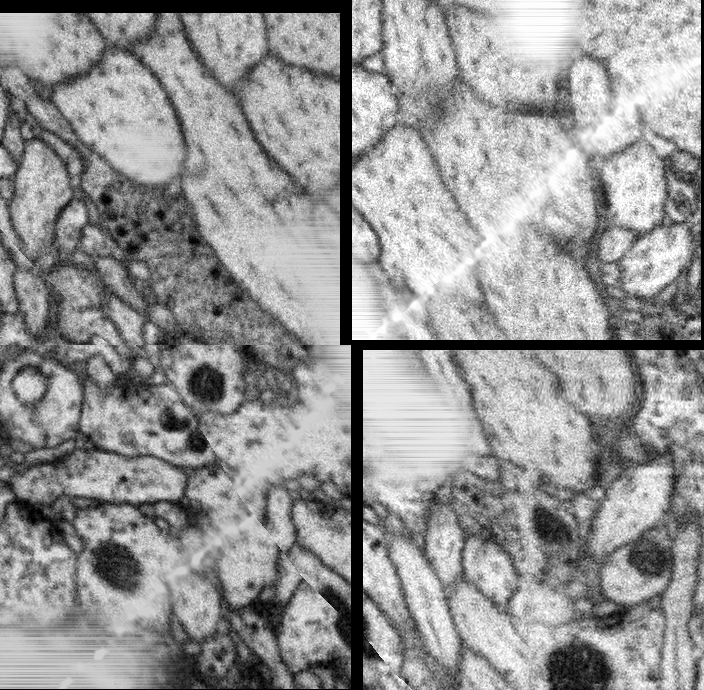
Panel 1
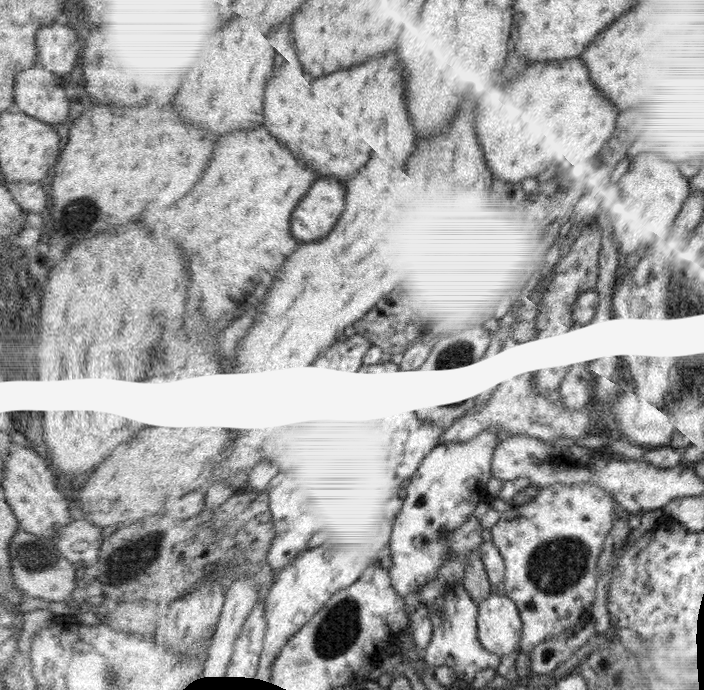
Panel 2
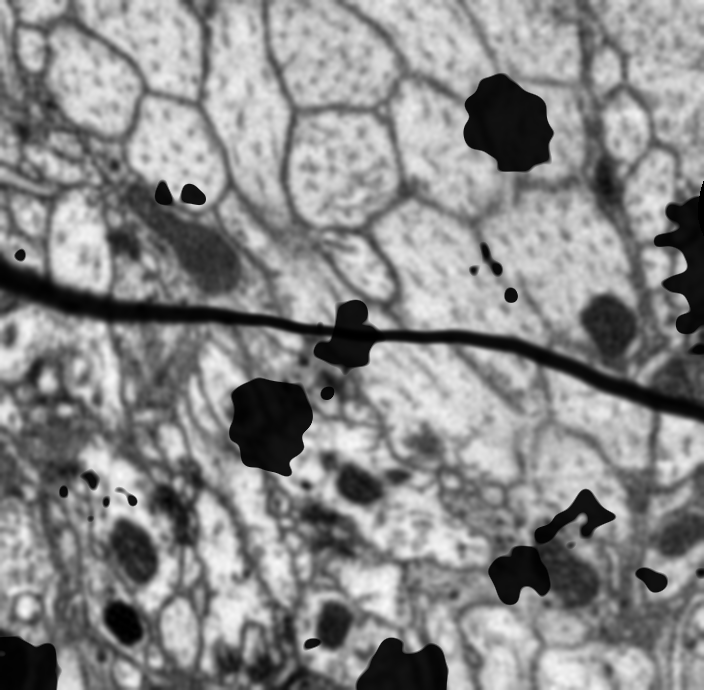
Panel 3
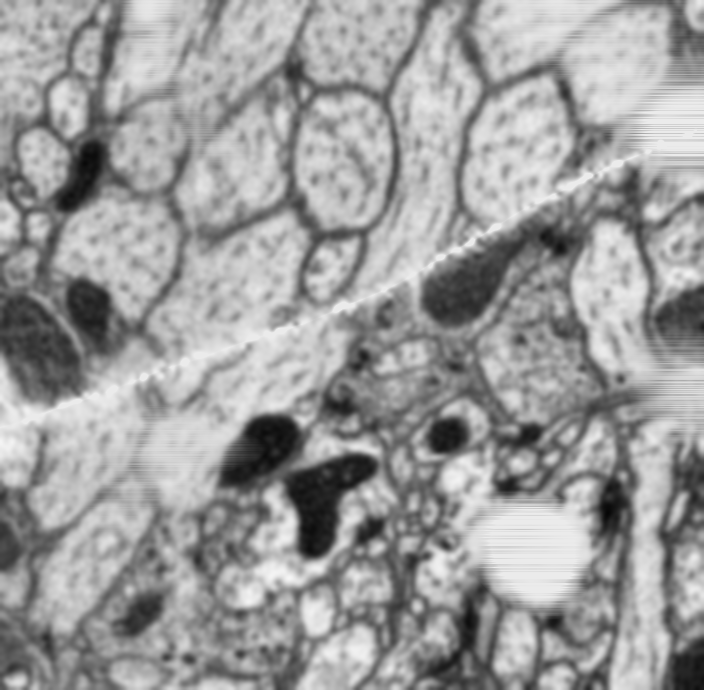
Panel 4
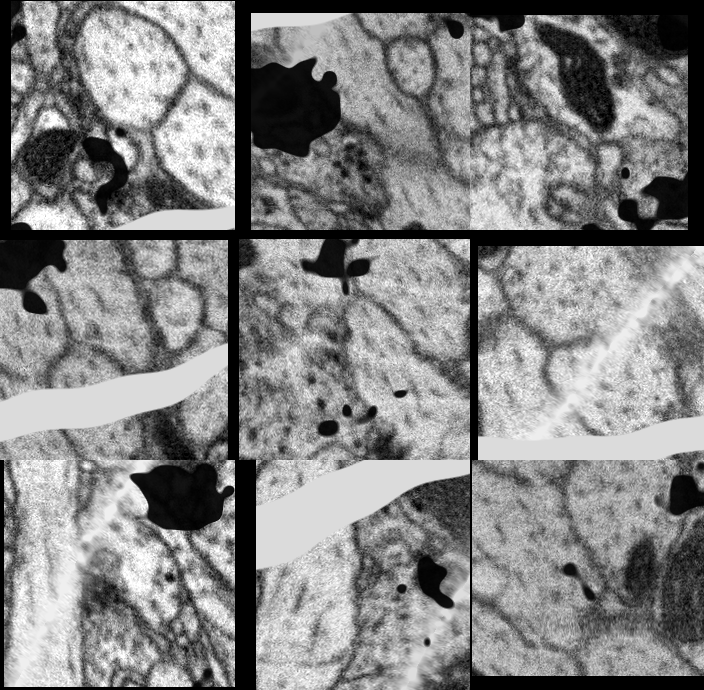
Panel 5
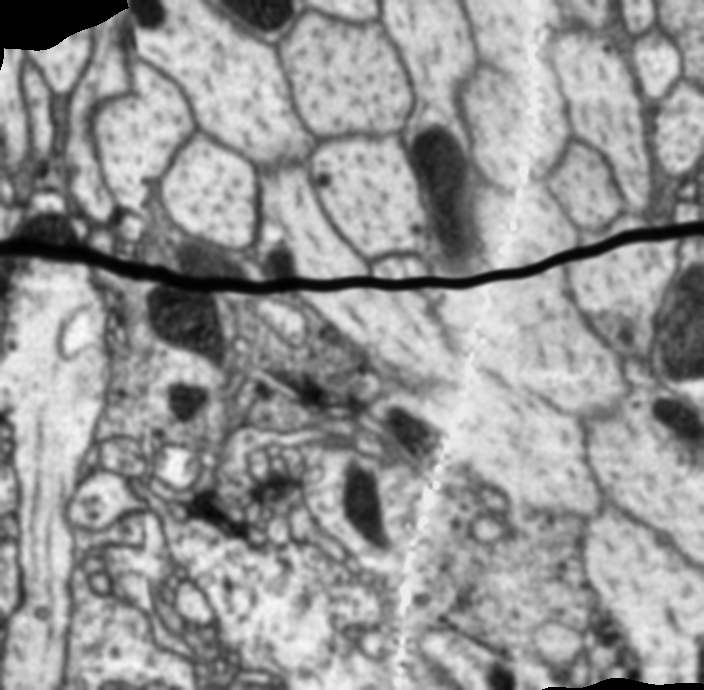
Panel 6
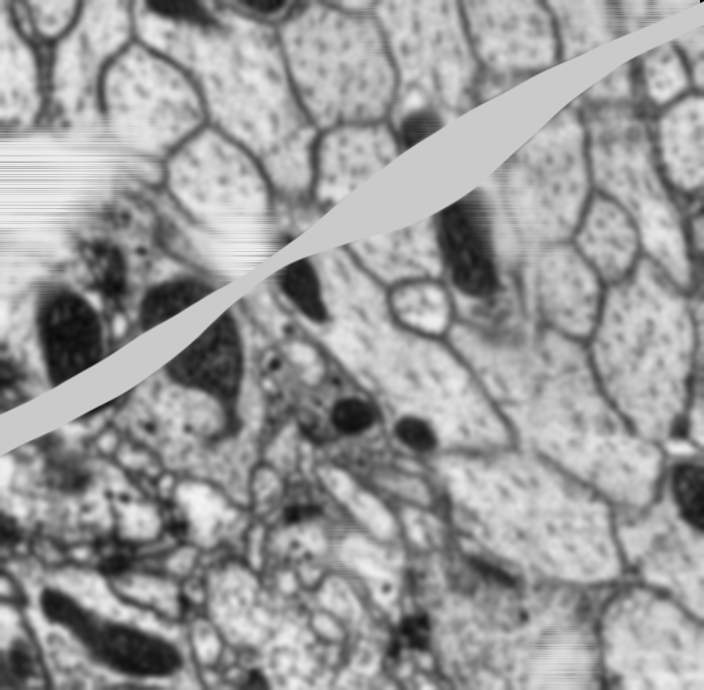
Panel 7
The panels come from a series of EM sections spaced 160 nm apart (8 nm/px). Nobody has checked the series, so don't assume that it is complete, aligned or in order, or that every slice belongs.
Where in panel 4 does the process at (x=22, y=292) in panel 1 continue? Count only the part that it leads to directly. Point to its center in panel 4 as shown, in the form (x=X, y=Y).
(x=671, y=192)

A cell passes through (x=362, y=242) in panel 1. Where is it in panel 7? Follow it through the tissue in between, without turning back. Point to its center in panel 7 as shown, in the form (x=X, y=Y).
(x=422, y=305)

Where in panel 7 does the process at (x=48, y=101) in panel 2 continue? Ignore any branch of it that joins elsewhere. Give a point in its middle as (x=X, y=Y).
(x=664, y=72)

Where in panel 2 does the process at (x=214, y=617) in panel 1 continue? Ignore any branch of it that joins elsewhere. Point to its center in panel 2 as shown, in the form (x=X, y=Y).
(x=499, y=621)

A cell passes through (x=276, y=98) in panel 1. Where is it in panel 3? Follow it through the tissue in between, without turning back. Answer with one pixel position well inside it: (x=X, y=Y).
(x=339, y=171)

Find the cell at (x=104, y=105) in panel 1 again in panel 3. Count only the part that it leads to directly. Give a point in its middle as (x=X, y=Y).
(x=173, y=150)

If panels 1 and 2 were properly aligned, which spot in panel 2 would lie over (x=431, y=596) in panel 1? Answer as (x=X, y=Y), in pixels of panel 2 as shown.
(x=255, y=605)

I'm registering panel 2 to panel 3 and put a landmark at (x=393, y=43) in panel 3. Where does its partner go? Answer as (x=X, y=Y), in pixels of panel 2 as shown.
(x=292, y=28)

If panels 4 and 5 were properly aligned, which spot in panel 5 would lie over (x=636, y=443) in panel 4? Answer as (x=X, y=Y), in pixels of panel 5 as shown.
(x=60, y=478)

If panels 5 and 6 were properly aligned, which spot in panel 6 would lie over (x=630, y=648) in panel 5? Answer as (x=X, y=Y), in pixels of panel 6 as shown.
(x=617, y=391)

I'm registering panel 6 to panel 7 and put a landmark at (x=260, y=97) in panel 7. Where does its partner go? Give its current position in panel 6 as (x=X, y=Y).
(x=265, y=120)

